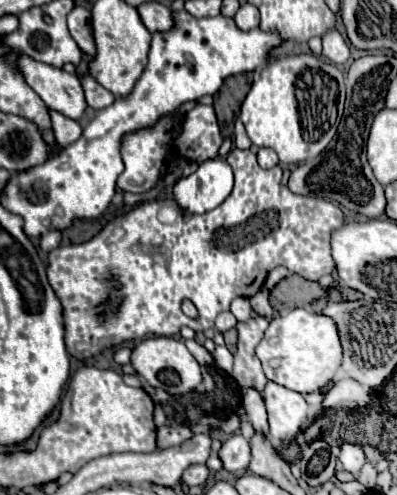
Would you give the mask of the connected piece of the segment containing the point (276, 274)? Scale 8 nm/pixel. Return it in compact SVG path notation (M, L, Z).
M276 267L276 269L272 269L270 271L270 275L268 275L268 279L266 279L266 283L264 283L264 287L268 289L268 291L272 291L284 277L288 277L290 275L290 271L286 269L286 267Z

